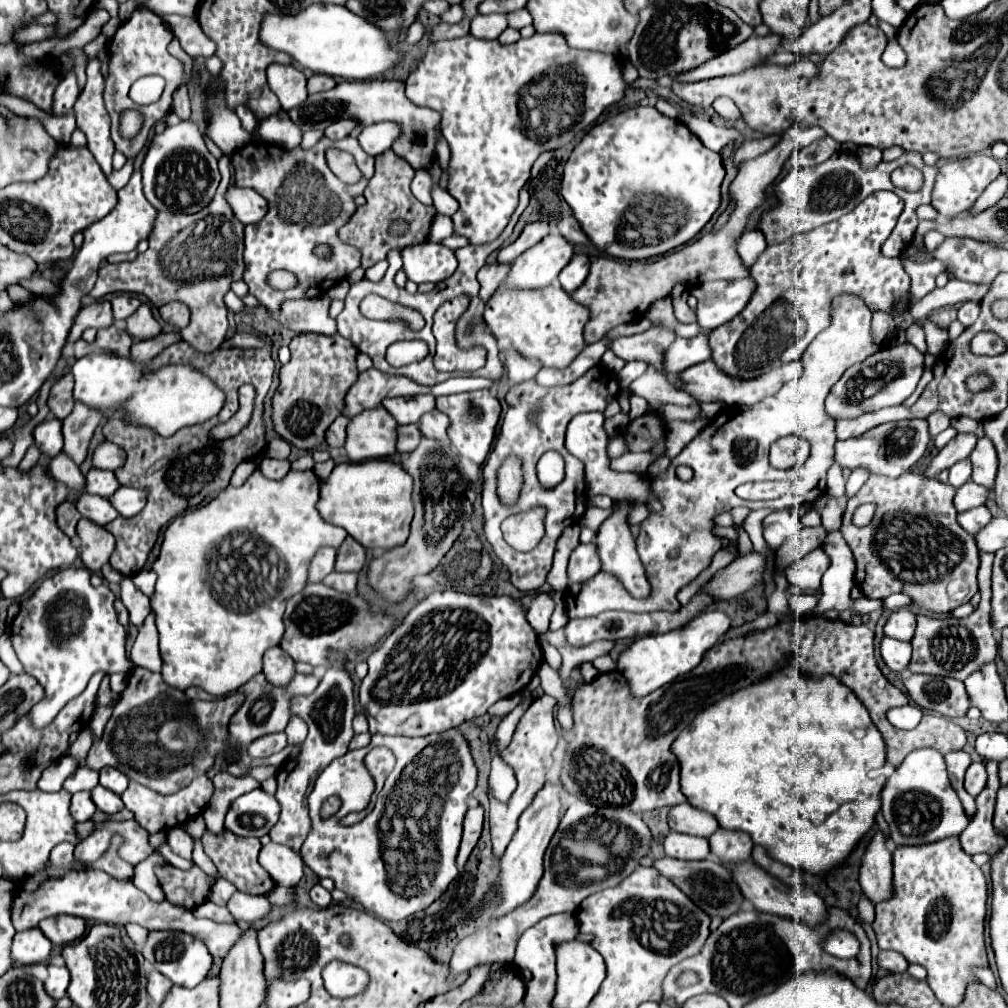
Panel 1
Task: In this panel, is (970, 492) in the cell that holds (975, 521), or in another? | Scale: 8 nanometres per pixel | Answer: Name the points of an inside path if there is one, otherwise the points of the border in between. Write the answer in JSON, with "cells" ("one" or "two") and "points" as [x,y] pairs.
{"cells":"two","points":[[958,513],[964,513],[965,511],[974,509],[975,507],[985,505]]}

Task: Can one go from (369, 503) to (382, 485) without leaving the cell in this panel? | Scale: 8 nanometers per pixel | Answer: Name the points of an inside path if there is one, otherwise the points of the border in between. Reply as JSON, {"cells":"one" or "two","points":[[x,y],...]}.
{"cells":"one","points":[[372,492]]}

